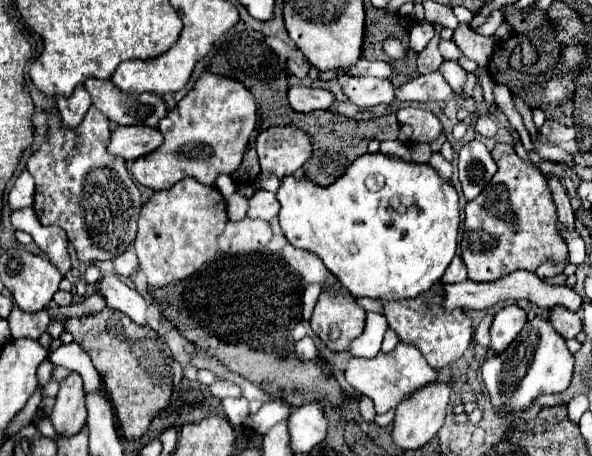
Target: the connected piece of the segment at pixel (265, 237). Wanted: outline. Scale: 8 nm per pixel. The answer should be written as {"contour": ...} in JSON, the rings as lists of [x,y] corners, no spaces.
{"contour":[[[244,217],[242,221],[228,221],[224,233],[218,237],[218,247],[222,255],[240,255],[262,251],[272,237],[270,223],[262,219]]]}

